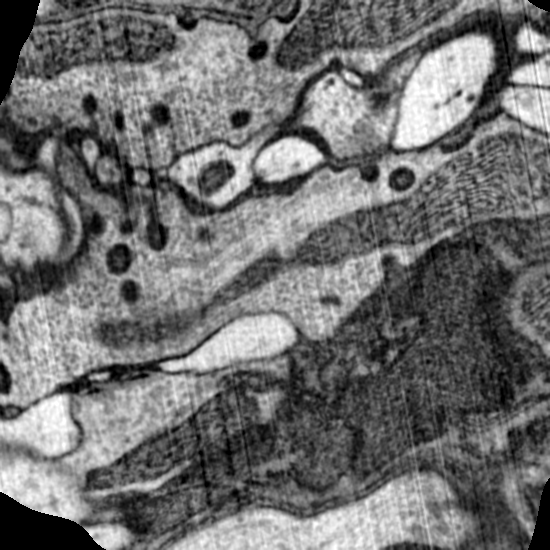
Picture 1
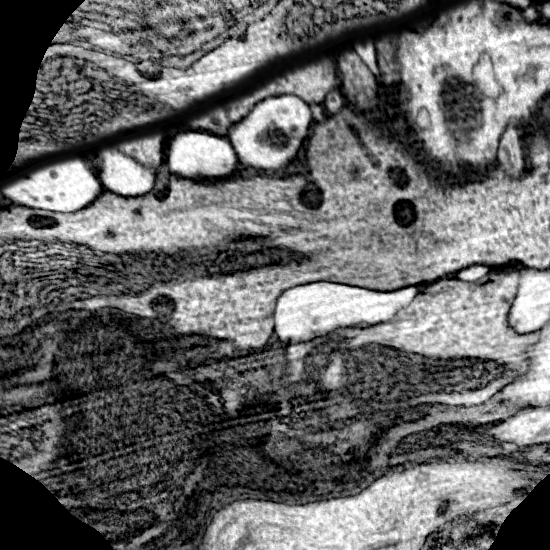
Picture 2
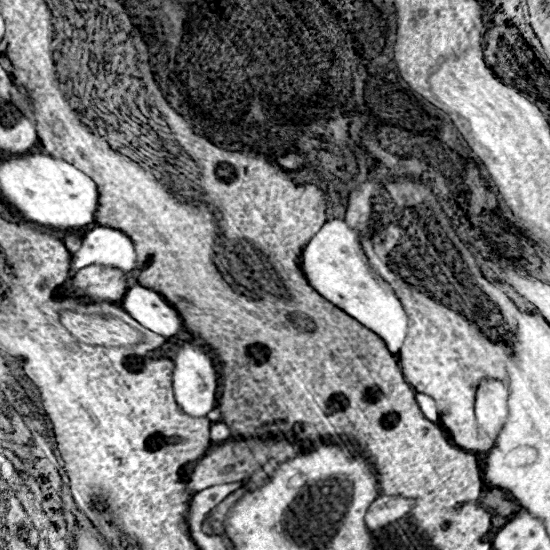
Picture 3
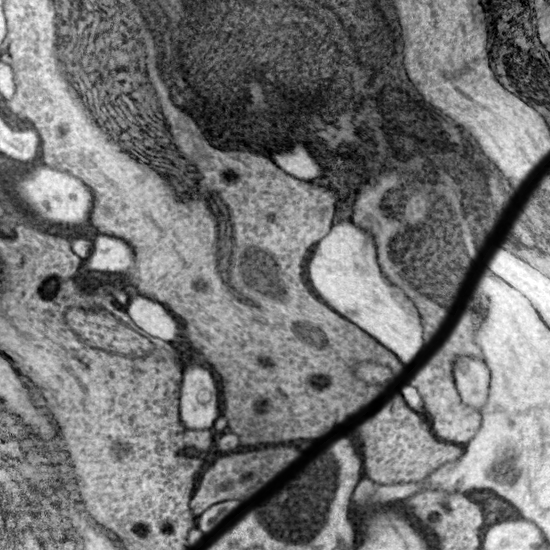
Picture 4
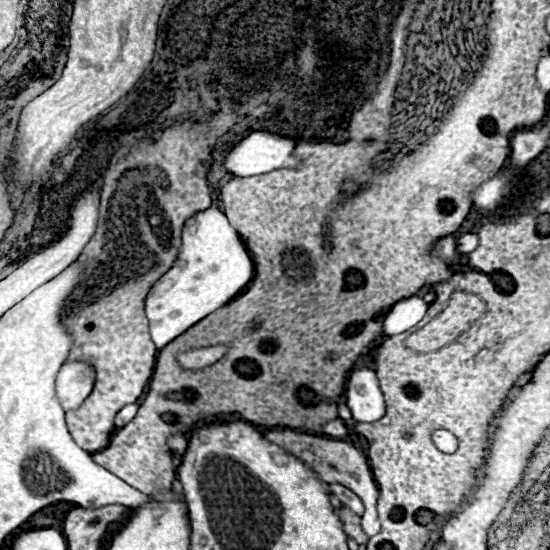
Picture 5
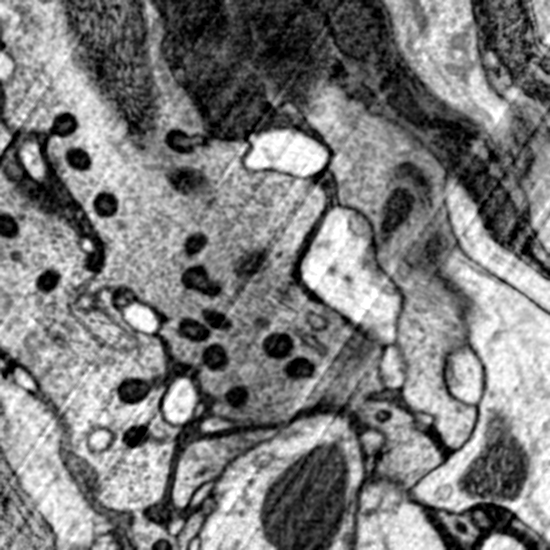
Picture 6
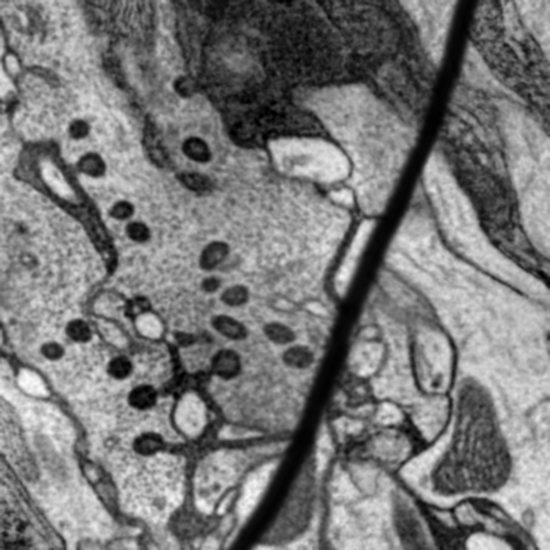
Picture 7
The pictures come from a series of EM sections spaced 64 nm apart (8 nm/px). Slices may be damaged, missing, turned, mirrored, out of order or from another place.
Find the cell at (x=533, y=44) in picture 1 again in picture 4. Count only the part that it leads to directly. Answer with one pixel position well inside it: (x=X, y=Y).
(x=22, y=145)

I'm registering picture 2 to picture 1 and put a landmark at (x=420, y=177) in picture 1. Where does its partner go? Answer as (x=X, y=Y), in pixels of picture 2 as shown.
(x=93, y=239)

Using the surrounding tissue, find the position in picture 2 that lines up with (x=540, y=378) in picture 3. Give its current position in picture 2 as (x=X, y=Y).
(x=539, y=365)

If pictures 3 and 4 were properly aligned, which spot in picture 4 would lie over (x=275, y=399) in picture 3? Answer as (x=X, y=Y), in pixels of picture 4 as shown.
(x=288, y=412)

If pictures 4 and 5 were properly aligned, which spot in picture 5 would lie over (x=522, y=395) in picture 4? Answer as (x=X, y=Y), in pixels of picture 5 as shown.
(x=17, y=404)

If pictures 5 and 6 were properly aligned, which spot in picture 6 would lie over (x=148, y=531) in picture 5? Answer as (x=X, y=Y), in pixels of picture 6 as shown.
(x=401, y=531)

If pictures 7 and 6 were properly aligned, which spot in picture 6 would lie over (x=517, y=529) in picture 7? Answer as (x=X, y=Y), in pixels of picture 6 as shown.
(x=529, y=534)

